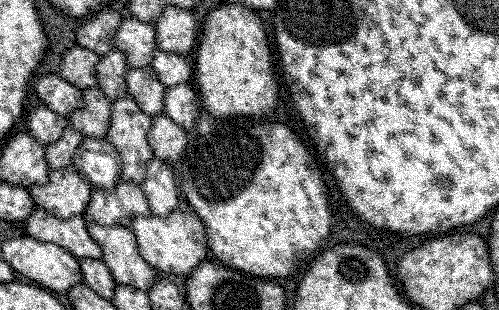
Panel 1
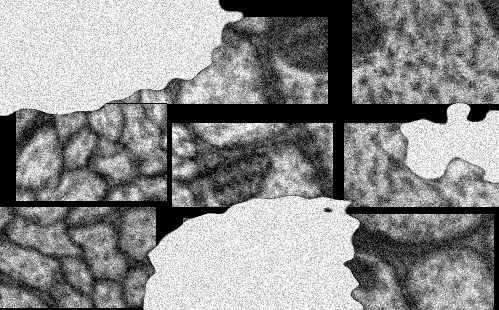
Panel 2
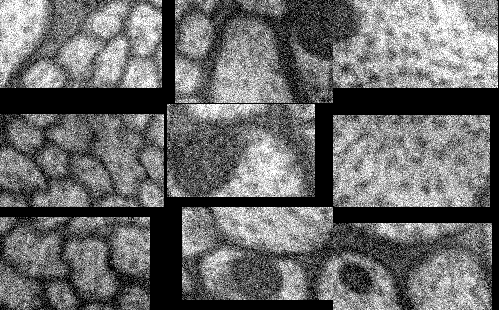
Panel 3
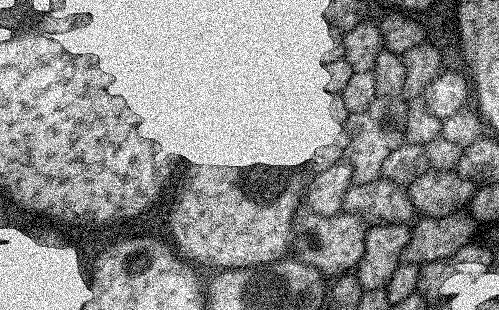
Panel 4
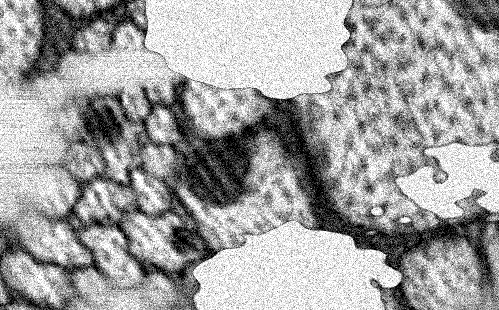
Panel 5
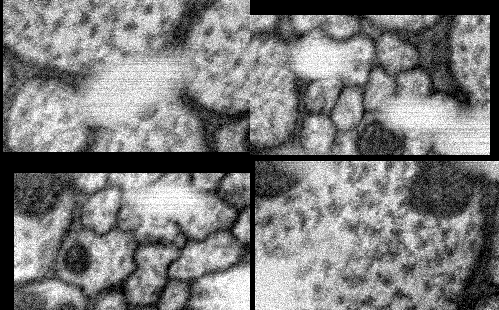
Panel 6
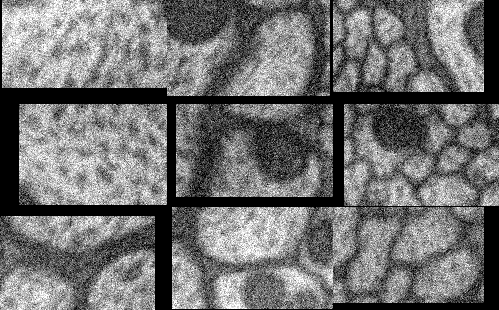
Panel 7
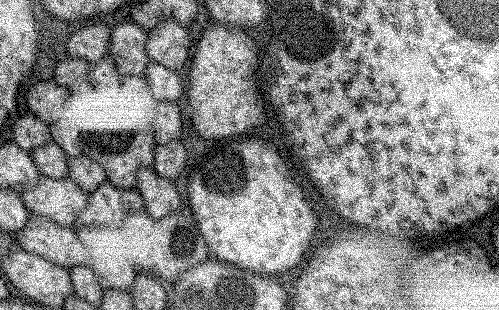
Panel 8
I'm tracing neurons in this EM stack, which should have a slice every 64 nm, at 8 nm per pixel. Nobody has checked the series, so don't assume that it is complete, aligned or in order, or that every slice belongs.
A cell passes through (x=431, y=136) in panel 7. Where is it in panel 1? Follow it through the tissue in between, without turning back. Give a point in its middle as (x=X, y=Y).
(x=93, y=121)

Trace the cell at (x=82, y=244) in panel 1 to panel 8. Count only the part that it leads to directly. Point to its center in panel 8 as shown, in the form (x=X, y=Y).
(x=60, y=245)

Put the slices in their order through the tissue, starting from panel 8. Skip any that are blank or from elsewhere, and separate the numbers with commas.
8, 7, 6, 5, 4, 3, 2, 1

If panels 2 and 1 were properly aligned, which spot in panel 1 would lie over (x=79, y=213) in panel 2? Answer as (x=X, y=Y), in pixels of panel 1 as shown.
(x=94, y=211)

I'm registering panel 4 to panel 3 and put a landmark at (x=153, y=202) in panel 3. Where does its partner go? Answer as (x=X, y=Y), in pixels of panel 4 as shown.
(x=329, y=188)

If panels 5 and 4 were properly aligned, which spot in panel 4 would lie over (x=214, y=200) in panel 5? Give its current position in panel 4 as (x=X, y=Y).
(x=267, y=199)

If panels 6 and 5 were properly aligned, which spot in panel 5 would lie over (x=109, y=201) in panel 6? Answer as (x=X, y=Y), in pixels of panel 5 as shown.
(x=141, y=185)

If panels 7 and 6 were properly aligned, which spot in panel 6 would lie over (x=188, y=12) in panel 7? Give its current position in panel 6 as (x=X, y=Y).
(x=439, y=191)

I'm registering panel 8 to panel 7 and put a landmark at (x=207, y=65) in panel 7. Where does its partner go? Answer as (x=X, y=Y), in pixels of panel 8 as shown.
(x=283, y=78)

